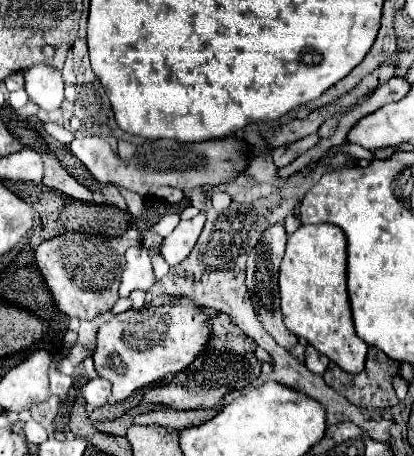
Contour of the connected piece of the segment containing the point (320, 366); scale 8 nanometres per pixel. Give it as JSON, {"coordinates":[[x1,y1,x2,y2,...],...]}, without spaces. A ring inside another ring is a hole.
{"coordinates":[[312,346,306,348,306,368,308,368,310,372,314,372,314,374,324,374,324,370,328,368,328,364,330,364,330,360,328,360,326,356,322,356,316,348,312,348]]}

